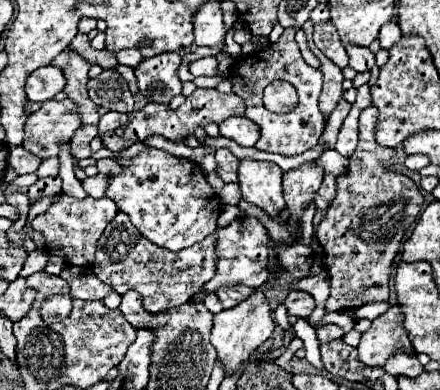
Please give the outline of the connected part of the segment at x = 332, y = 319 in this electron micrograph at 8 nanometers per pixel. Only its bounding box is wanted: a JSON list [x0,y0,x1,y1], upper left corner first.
[315,311,353,331]

